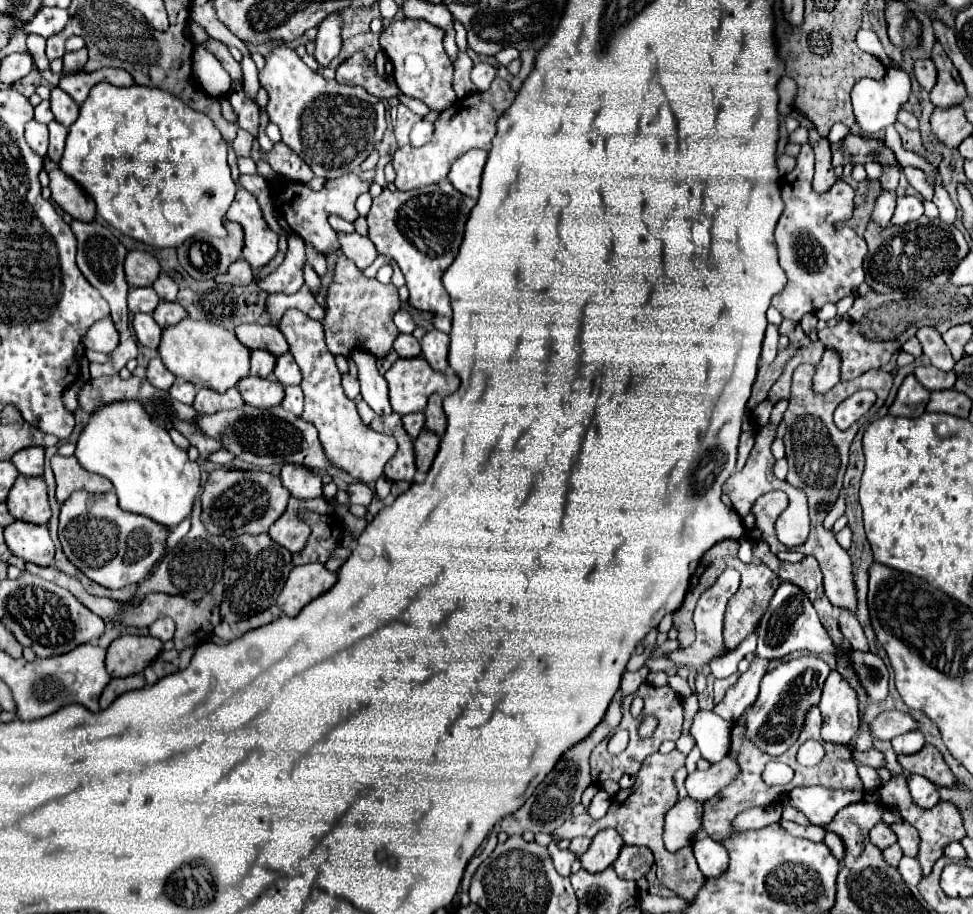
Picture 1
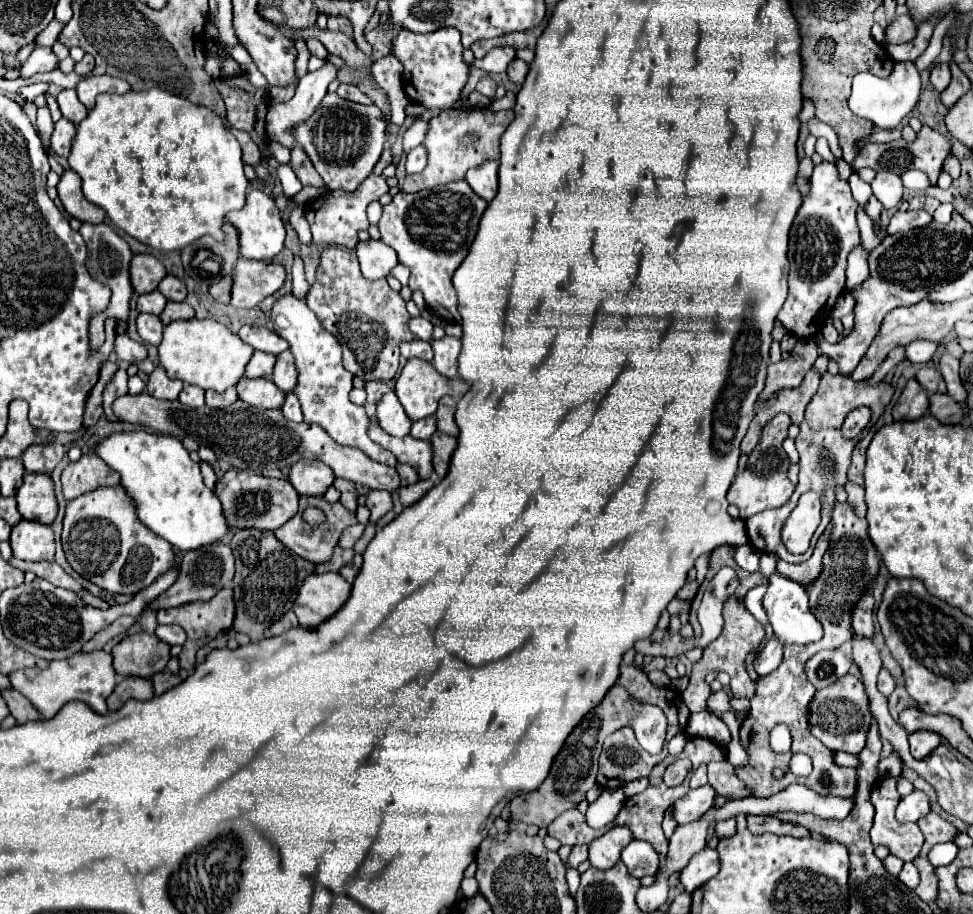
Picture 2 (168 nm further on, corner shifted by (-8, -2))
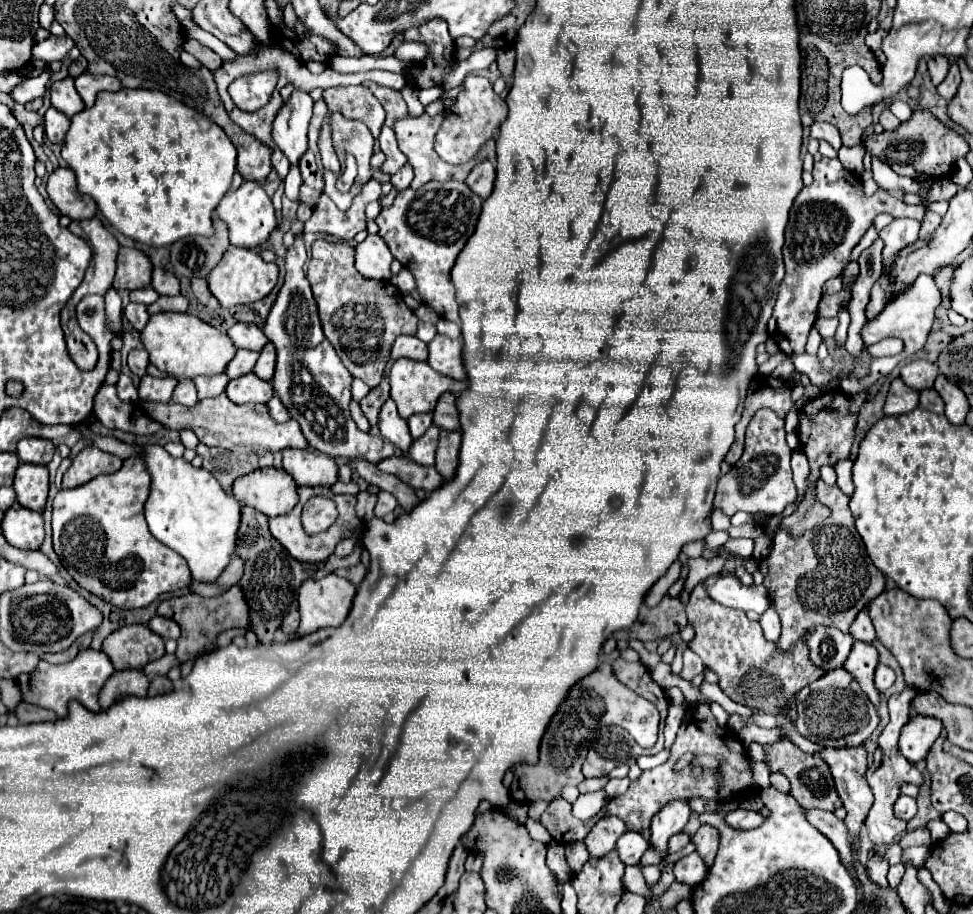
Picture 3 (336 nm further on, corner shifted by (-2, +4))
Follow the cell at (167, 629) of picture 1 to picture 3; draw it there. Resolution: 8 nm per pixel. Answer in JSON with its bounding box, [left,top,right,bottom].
[148,615,180,639]

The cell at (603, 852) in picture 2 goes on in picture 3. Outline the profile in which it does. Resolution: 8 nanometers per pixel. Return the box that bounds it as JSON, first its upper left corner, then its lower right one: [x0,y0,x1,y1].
[584,817,628,857]

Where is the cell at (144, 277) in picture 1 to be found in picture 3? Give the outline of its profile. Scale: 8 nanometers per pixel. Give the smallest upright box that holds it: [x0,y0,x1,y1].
[114,249,152,289]

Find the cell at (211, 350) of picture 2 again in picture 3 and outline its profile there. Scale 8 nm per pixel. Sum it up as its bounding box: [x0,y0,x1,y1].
[142,313,236,379]

